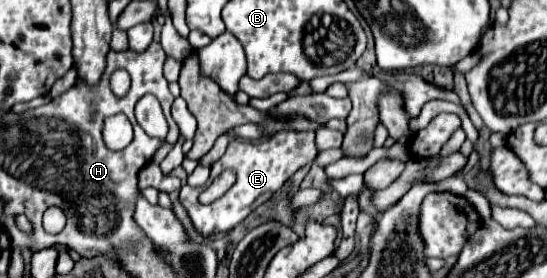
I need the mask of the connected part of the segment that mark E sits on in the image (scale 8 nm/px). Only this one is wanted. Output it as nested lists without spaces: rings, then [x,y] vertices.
[[[283,130],[277,132],[275,136],[263,140],[263,142],[245,142],[241,138],[233,138],[227,146],[227,152],[211,166],[210,177],[207,185],[223,172],[223,170],[235,170],[237,172],[237,182],[215,202],[211,204],[201,204],[199,194],[202,188],[191,188],[183,186],[179,192],[179,202],[187,210],[195,230],[201,236],[217,234],[217,232],[227,232],[233,230],[237,224],[241,224],[257,206],[267,202],[301,166],[309,164],[317,154],[315,148],[315,132],[297,132],[297,130]]]

